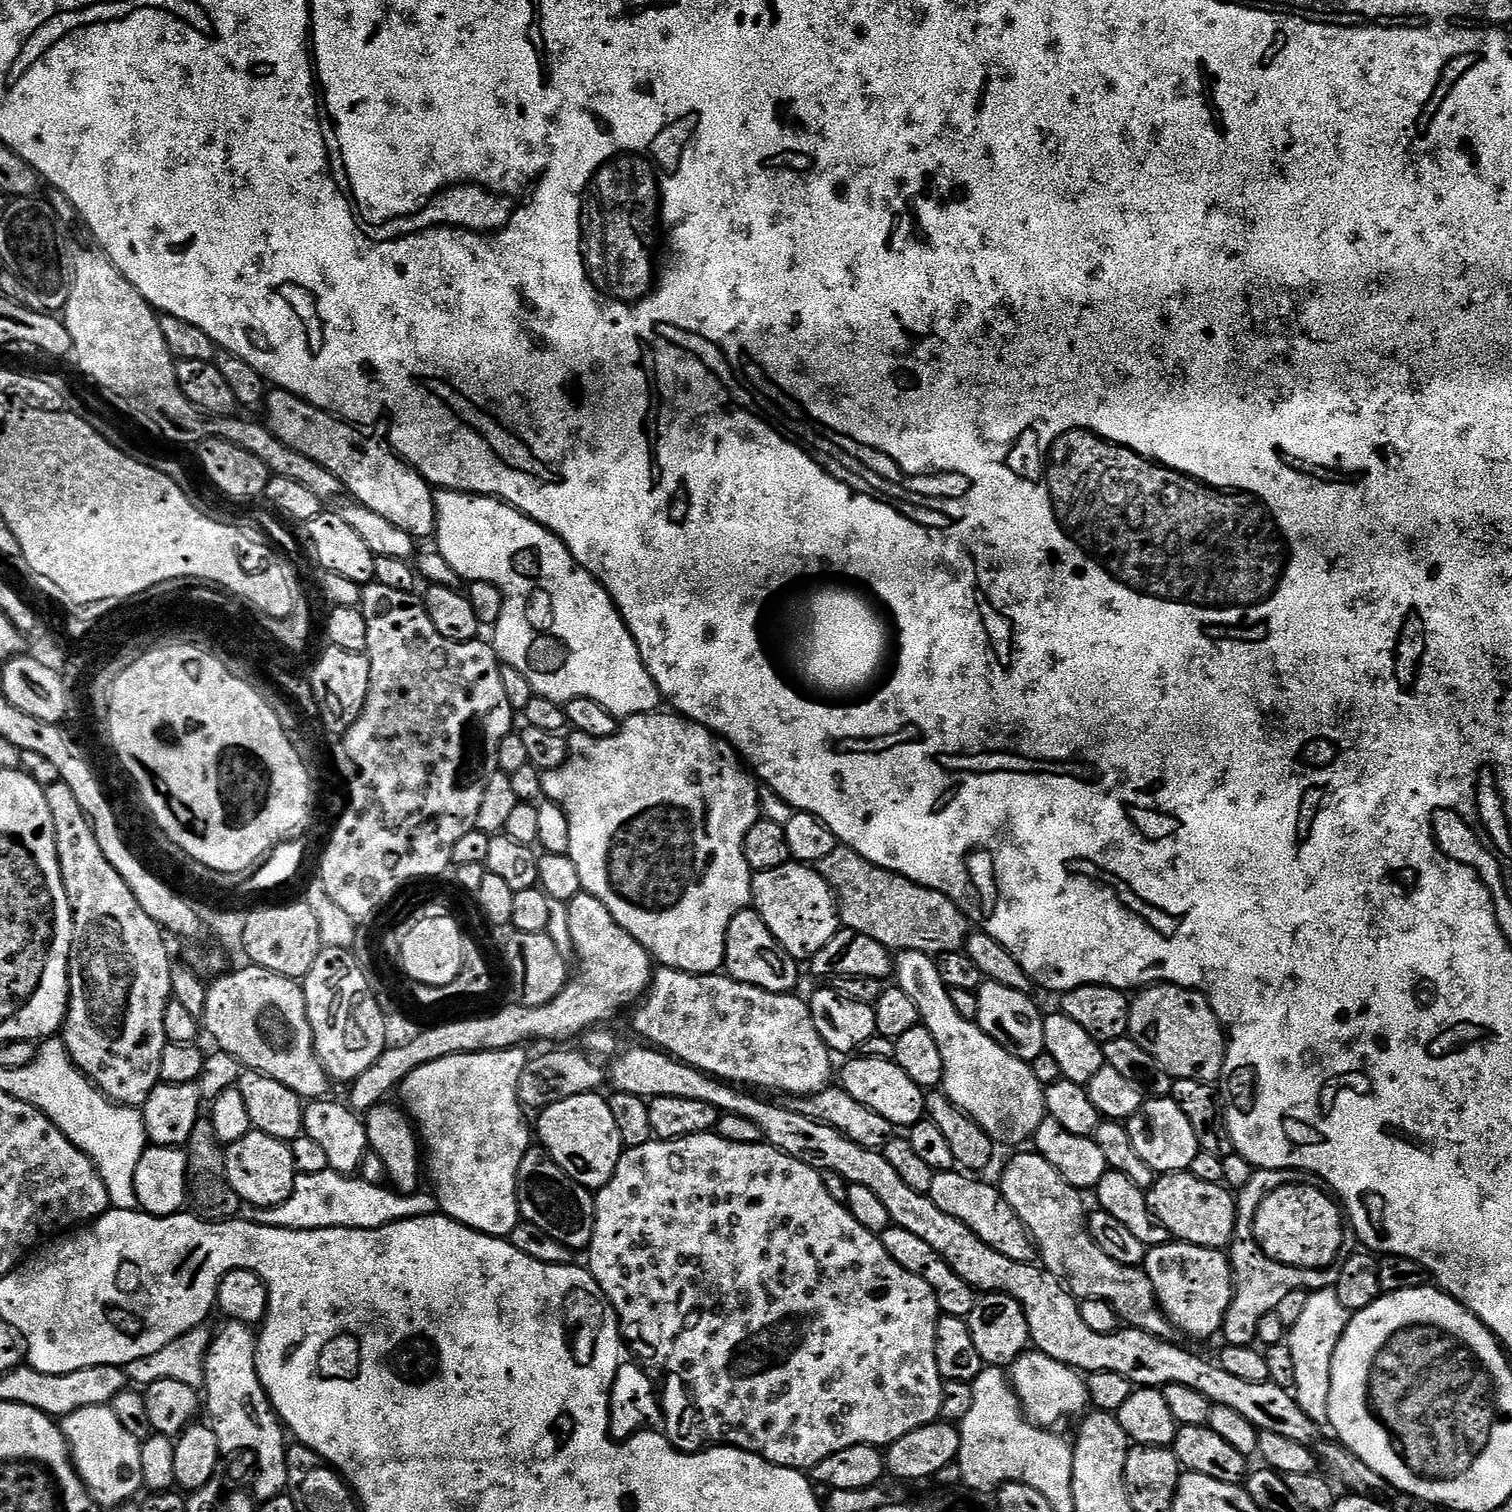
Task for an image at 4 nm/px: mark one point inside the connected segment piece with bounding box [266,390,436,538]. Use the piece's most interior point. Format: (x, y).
(368, 469)

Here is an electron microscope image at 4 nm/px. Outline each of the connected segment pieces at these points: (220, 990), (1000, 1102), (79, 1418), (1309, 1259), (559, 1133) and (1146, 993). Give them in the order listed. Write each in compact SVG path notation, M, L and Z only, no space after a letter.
M247 967L240 968L229 976L220 976L208 984L206 1010L202 1017L203 1031L207 1035L209 1032L216 1039L215 1047L219 1051L230 1054L245 1069L261 1072L277 1082L282 1082L282 1086L290 1086L290 1090L294 1090L294 1094L298 1094L305 1101L327 1097L330 1077L316 1053L312 1027L306 1014L303 987L282 974L274 974L265 968Z
M901 951L894 960L894 980L895 983L902 990L906 990L906 994L910 994L910 998L914 998L914 1006L918 1006L918 1014L920 1015L920 1023L923 1024L926 1030L930 1030L930 1034L934 1034L934 1042L938 1042L938 1050L942 1054L942 1070L944 1071L944 1082L942 1090L950 1098L950 1102L954 1102L967 1114L970 1118L974 1118L974 1122L978 1122L978 1126L982 1126L982 1130L986 1130L986 1134L990 1134L990 1138L997 1145L1003 1146L1003 1144L1020 1144L1016 1146L1024 1146L1024 1144L1035 1137L1038 1126L1046 1118L1044 1111L1044 1089L1045 1085L1038 1082L1038 1078L1034 1078L1034 1070L1031 1063L1026 1060L1019 1060L1014 1054L1007 1052L1001 1044L994 1042L994 1038L990 1038L983 1032L979 1024L974 1020L967 1020L962 1018L962 1014L958 1014L958 1009L954 1007L952 1001L952 994L949 988L942 982L942 978L938 974L938 966L935 959L926 955L924 952L905 952Z
M99 1404L74 1410L63 1417L62 1431L68 1441L76 1473L101 1509L115 1509L127 1504L136 1491L144 1488L140 1441L122 1428L122 1422L118 1422L118 1414L114 1414L112 1407Z
M1287 1184L1263 1200L1255 1214L1252 1232L1267 1257L1300 1269L1329 1268L1337 1261L1346 1222L1339 1203L1319 1188L1316 1184Z
M596 1092L578 1094L574 1098L554 1102L537 1116L540 1117L537 1118L536 1124L534 1120L534 1132L539 1143L551 1160L558 1166L562 1166L562 1170L566 1170L566 1174L570 1178L574 1178L574 1182L578 1182L583 1188L589 1190L599 1190L606 1186L606 1182L610 1182L610 1178L620 1161L622 1145L618 1134L618 1126L614 1123L614 1114L610 1114L610 1106L603 1095L600 1097L600 1094Z
M1157 982L1137 991L1132 1000L1128 1036L1142 1050L1146 1050L1146 1054L1150 1054L1156 1060L1156 1065L1163 1072L1167 1072L1173 1081L1207 1080L1216 1082L1223 1077L1226 1029L1214 1014L1204 993L1197 992L1195 988L1179 988L1177 984Z

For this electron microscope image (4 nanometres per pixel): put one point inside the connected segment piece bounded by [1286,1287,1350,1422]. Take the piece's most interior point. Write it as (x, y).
(1312, 1340)

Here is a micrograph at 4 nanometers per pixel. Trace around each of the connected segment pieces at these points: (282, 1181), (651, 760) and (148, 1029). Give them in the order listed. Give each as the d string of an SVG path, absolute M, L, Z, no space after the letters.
M255 1130L248 1132L238 1142L227 1145L224 1153L226 1174L230 1186L245 1205L253 1204L253 1209L277 1208L294 1190L297 1170L294 1166L294 1154L291 1143L270 1138L270 1134L262 1134Z
M664 711L629 716L621 723L619 732L610 738L594 738L573 731L572 736L567 737L568 760L560 768L543 773L542 790L547 799L555 802L564 811L570 822L570 850L567 856L572 859L574 866L578 866L581 889L598 898L598 902L602 902L602 906L610 910L614 922L618 922L618 926L622 926L626 934L636 939L652 955L657 965L677 968L679 972L689 972L695 976L711 976L724 968L726 934L730 922L752 903L754 873L746 862L746 854L740 849L743 849L750 826L754 826L754 822L761 819L761 789L753 773L742 763L740 753L727 740L718 738L716 733L698 722L673 714L671 711Z
M49 783L46 791L50 814L54 818L60 873L70 898L74 922L68 963L68 1015L64 1017L62 1039L72 1061L113 1104L140 1108L146 1098L150 1098L156 1085L161 1083L162 1050L168 1043L164 1015L172 999L174 960L168 957L168 948L164 945L165 933L160 925L153 922L142 906L138 906L138 898L134 898L122 874L118 874L118 870L114 870L111 862L105 859L92 822L78 798L74 798L70 791L63 792L61 785L56 784Z

